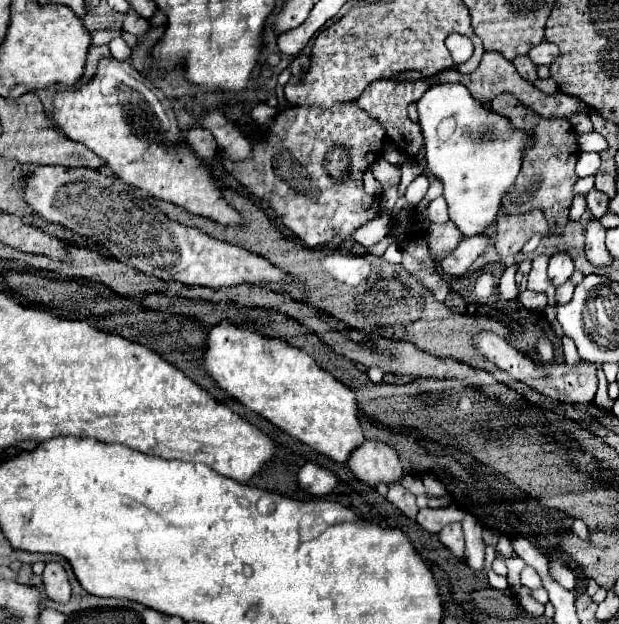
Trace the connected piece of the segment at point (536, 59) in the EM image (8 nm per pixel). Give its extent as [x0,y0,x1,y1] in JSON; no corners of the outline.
[528,41,558,65]

